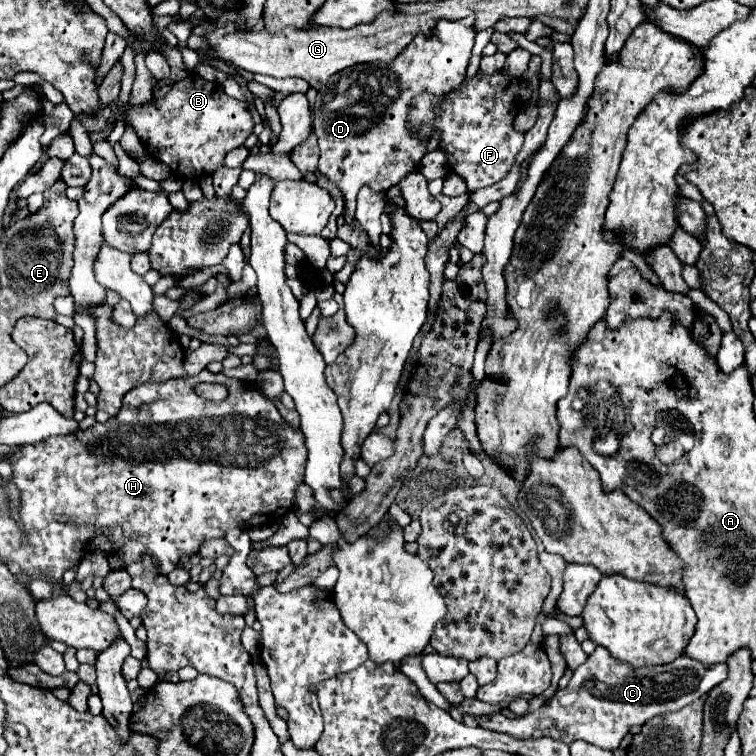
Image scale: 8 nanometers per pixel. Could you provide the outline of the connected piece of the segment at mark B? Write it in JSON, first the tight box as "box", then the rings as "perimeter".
{"box":[122,73,254,179],"perimeter":[[[196,73],[174,83],[166,99],[140,107],[122,107],[126,121],[136,129],[148,155],[166,163],[180,179],[212,175],[224,165],[228,151],[244,145],[252,135],[254,121],[246,101],[232,99],[224,93],[220,83],[210,83]]]}

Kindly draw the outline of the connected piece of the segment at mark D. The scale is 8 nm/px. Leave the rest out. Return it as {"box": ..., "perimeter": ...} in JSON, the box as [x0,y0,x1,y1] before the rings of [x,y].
{"box":[314,15,474,219],"perimeter":[[[468,15],[460,21],[438,21],[434,27],[434,33],[426,37],[424,33],[418,33],[414,41],[392,61],[392,63],[362,63],[348,67],[336,75],[332,75],[318,91],[316,107],[314,107],[314,135],[318,137],[320,147],[320,163],[318,169],[322,175],[326,175],[344,195],[346,201],[346,219],[354,219],[356,211],[356,193],[362,185],[370,185],[374,191],[386,191],[392,185],[400,183],[410,171],[416,171],[420,167],[420,159],[426,153],[426,141],[420,141],[416,135],[412,135],[406,129],[406,115],[408,115],[408,103],[416,93],[428,93],[442,101],[452,89],[456,89],[464,77],[466,67],[472,55],[474,47],[474,15]]]}

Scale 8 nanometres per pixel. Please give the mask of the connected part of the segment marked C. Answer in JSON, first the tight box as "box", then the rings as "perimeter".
{"box":[476,647,726,751],"perimeter":[[[596,647],[596,651],[586,659],[586,663],[574,671],[570,683],[564,689],[556,691],[552,701],[540,707],[536,713],[516,719],[508,719],[500,713],[494,713],[476,719],[486,729],[502,731],[520,739],[532,737],[532,733],[538,729],[544,735],[568,745],[576,739],[582,739],[600,749],[614,751],[618,749],[620,741],[632,725],[644,725],[648,719],[660,713],[678,711],[684,705],[698,701],[704,693],[722,683],[726,679],[726,673],[726,663],[706,667],[686,655],[678,657],[668,665],[634,669],[632,665],[610,657],[604,647]]]}

